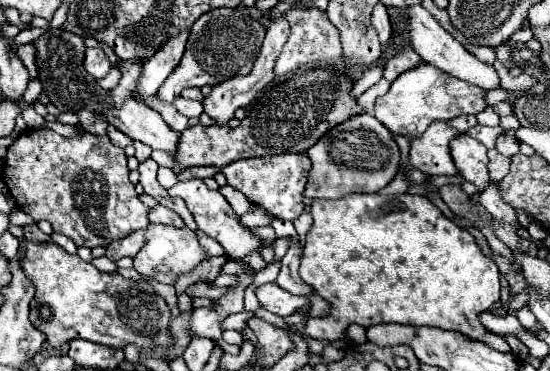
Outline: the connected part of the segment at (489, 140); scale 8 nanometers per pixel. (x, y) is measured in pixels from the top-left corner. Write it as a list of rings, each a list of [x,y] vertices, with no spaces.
[[[481,124],[473,126],[471,130],[467,130],[467,134],[469,134],[471,138],[479,140],[479,142],[485,144],[487,148],[495,148],[495,140],[497,140],[497,136],[499,136],[501,132],[503,132],[501,126],[497,126],[497,128],[489,128],[489,126],[481,126]]]

